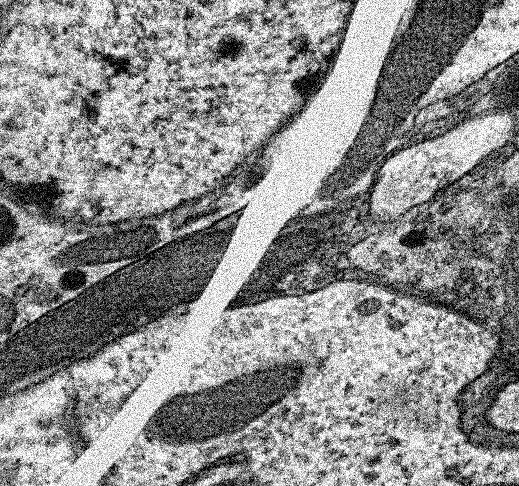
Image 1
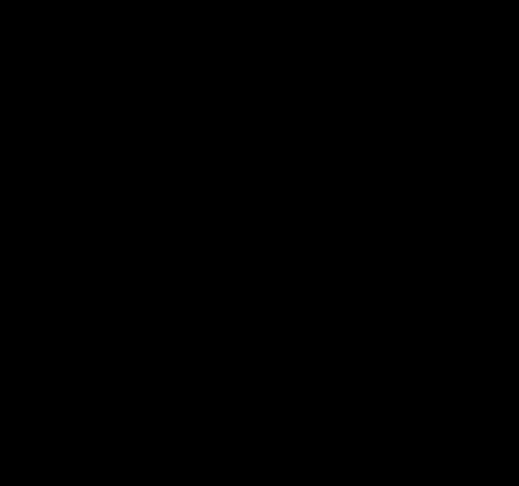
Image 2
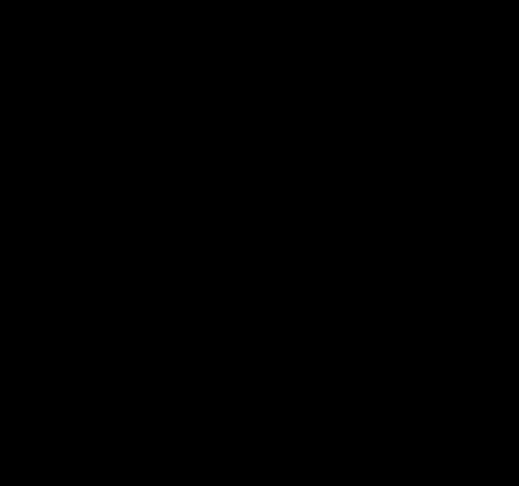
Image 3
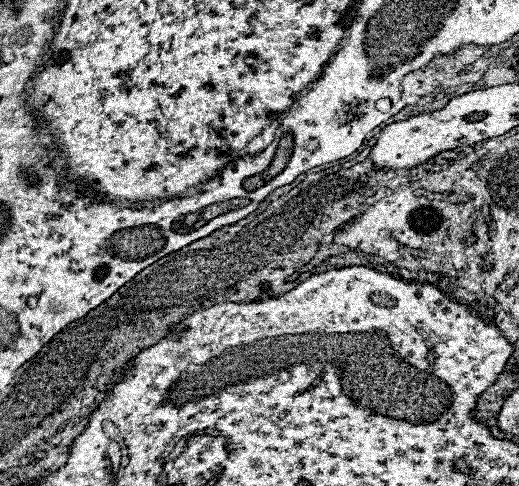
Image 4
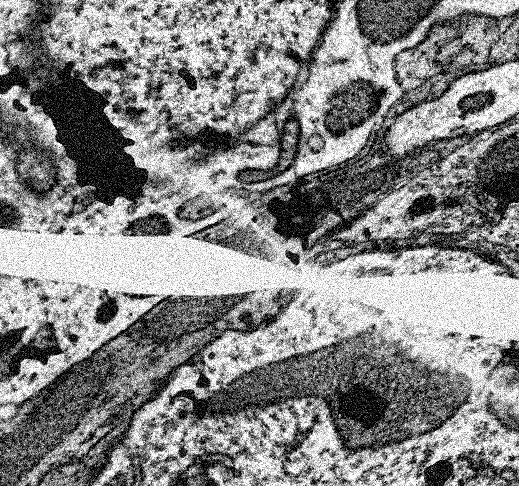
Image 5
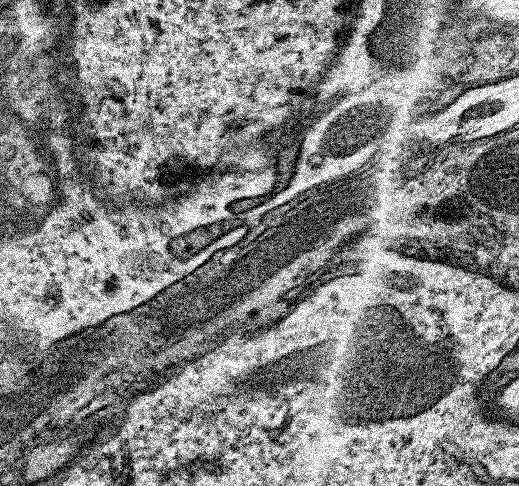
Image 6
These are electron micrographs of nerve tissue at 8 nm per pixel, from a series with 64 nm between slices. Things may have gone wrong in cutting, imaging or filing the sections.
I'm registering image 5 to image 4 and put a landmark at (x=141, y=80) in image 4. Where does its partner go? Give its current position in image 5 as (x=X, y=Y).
(x=138, y=58)

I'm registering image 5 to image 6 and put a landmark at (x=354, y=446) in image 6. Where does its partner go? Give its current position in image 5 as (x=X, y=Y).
(x=370, y=475)

